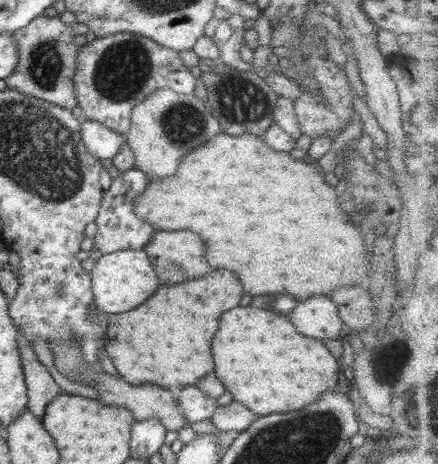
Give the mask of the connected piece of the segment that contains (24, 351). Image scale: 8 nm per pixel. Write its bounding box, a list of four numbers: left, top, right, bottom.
[18,332,62,416]

